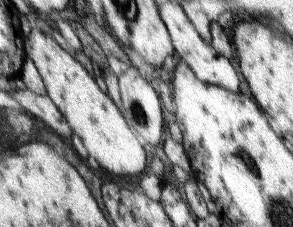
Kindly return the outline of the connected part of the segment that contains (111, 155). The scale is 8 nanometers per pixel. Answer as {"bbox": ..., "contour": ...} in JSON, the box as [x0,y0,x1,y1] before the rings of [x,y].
{"bbox":[24,24,146,176],"contour":[[[32,24],[30,36],[28,38],[24,37],[24,42],[27,57],[32,59],[40,76],[43,78],[47,96],[54,101],[58,110],[68,121],[73,133],[88,148],[92,158],[98,160],[100,166],[104,170],[108,170],[110,174],[114,174],[114,176],[138,176],[138,174],[142,174],[144,168],[146,168],[146,152],[144,152],[142,144],[138,142],[138,138],[130,130],[131,126],[128,126],[128,122],[122,116],[121,110],[116,106],[117,104],[98,87],[95,79],[82,67],[82,64],[62,49],[49,34],[42,34],[42,30],[36,27],[36,24]]]}

